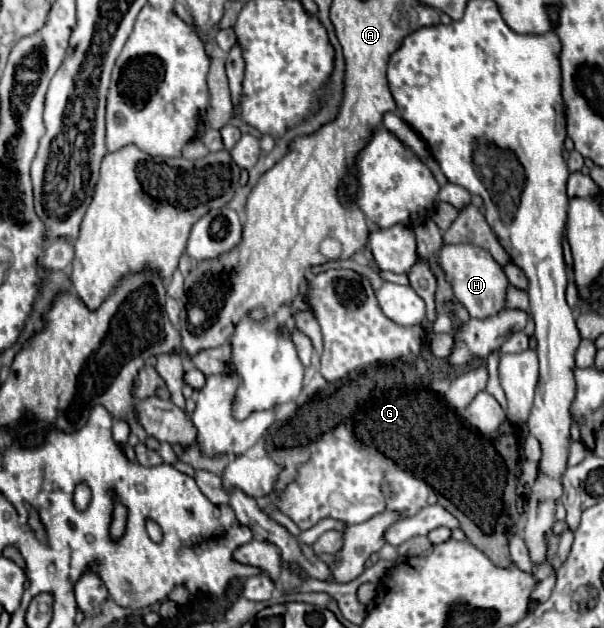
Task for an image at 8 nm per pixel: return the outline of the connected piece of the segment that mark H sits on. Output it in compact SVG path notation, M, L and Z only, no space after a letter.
M443 245L437 257L437 265L443 269L445 279L453 289L453 297L467 309L469 317L487 319L505 309L509 279L503 267L489 255L489 251L477 245Z

